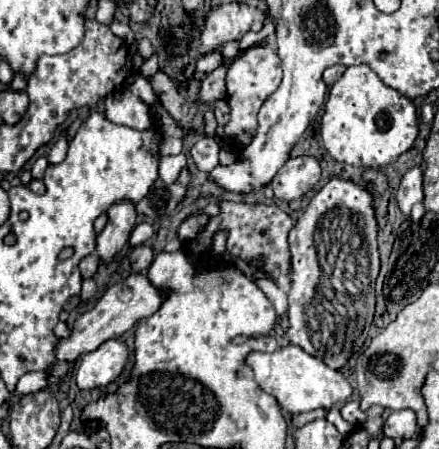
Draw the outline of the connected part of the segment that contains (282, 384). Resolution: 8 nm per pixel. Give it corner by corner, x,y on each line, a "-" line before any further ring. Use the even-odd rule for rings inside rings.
287,345
273,353
253,351
247,355
247,363
255,373
255,381
259,383
259,387
265,393
273,395
279,401
279,405
291,415
313,411
319,407
329,409
333,405
349,401
349,397
353,395
353,387
341,371
327,367
321,359
315,359
297,345

